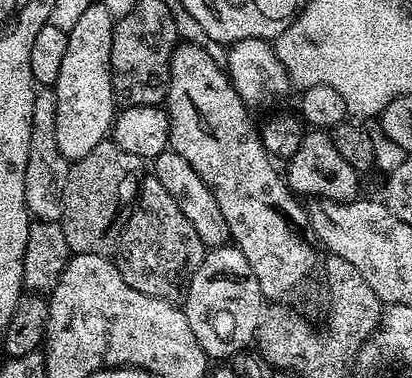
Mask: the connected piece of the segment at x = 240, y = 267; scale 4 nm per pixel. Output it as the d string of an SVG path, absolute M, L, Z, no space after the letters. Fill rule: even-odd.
M222 246L206 251L204 262L192 276L183 298L188 326L206 357L217 360L215 362L230 359L254 341L264 306L265 297L258 278L236 246Z

